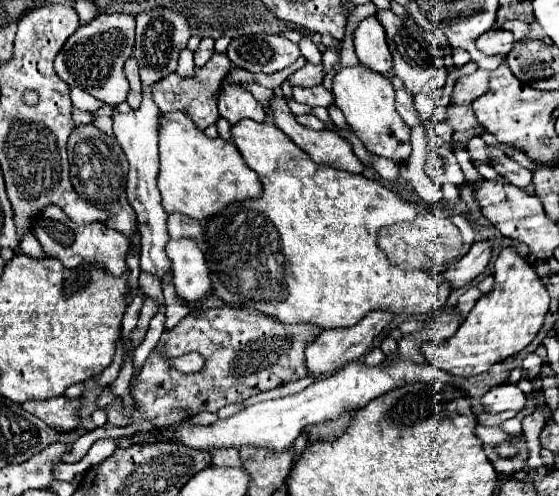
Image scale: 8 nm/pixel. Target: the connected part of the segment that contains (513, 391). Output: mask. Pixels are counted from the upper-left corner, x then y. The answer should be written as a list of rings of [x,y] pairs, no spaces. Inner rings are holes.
[[[499,384],[481,398],[481,406],[489,414],[497,414],[503,410],[521,412],[525,410],[525,404],[527,404],[527,394],[523,394],[515,384]]]

